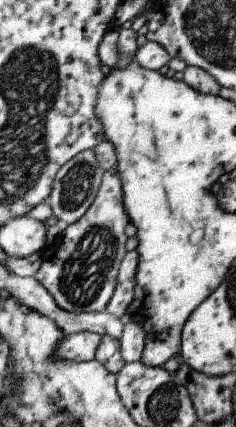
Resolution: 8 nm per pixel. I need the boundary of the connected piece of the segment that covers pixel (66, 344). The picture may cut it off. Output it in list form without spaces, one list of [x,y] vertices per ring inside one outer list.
[[[76,332],[61,339],[51,358],[87,362],[95,357],[101,336],[94,332]]]

